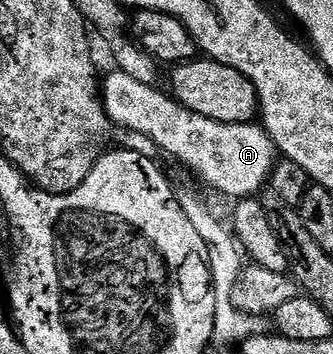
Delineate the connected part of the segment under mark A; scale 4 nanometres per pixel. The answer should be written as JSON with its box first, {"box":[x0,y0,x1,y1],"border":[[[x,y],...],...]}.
{"box":[100,69,279,200],"border":[[[116,69],[110,70],[109,76],[104,76],[100,84],[101,104],[105,107],[107,117],[118,128],[125,131],[143,133],[157,146],[158,152],[178,159],[189,170],[194,171],[209,187],[214,187],[221,195],[230,195],[230,200],[247,199],[258,194],[260,187],[264,188],[269,182],[269,174],[279,152],[273,146],[273,138],[266,133],[264,126],[252,123],[220,123],[211,121],[191,109],[187,109],[173,98],[172,94],[160,91],[160,86],[135,81],[135,77],[127,77],[127,73]]]}

